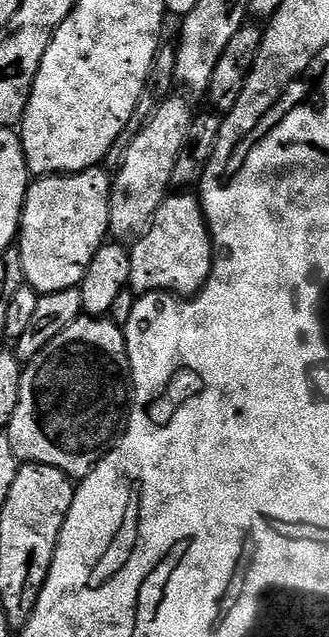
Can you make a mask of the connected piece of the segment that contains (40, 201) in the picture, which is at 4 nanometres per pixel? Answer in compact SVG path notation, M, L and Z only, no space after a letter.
M99 166L83 172L72 172L68 176L44 176L35 179L27 188L16 247L22 259L25 283L35 292L47 296L81 285L86 267L92 262L96 250L102 247L110 231L111 183L111 173L105 167Z

